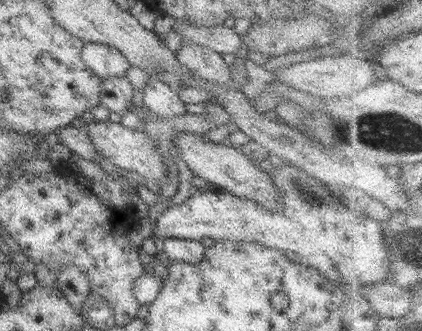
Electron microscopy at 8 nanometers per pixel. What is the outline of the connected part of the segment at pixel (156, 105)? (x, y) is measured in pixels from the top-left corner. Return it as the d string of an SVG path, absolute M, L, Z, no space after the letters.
M149 77L141 93L142 103L145 108L151 110L151 113L157 113L161 117L173 117L185 113L185 103L179 99L176 90L157 80L156 77Z

